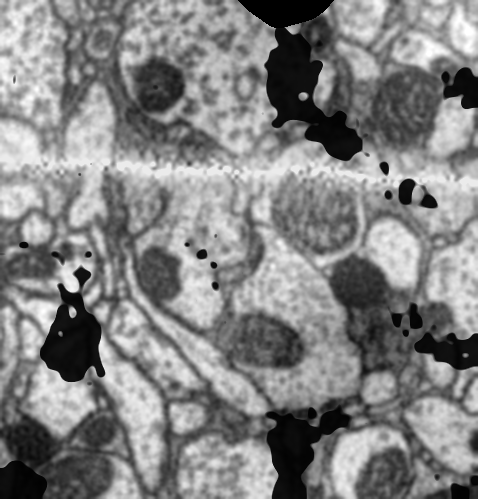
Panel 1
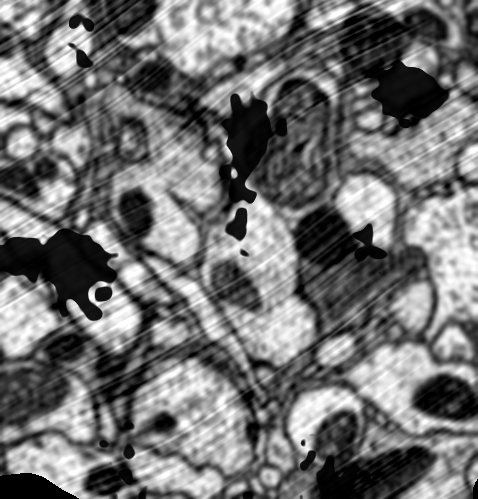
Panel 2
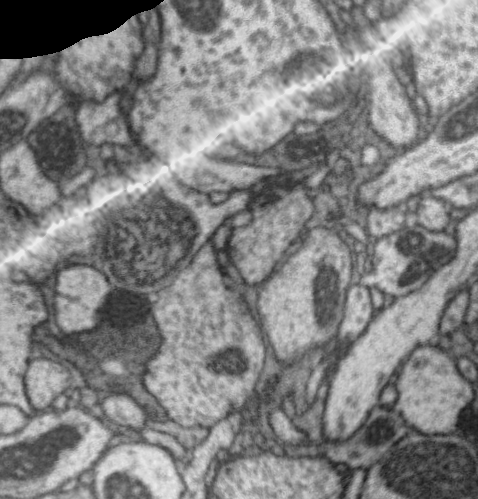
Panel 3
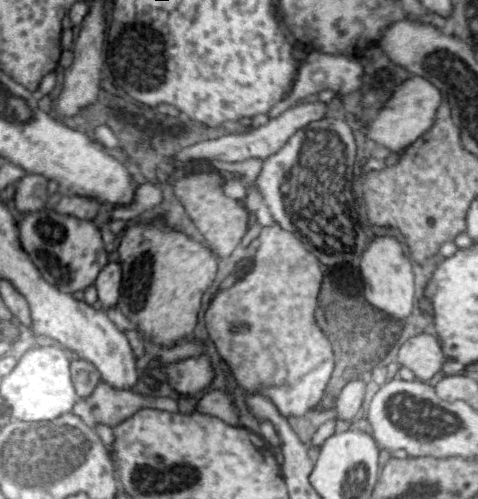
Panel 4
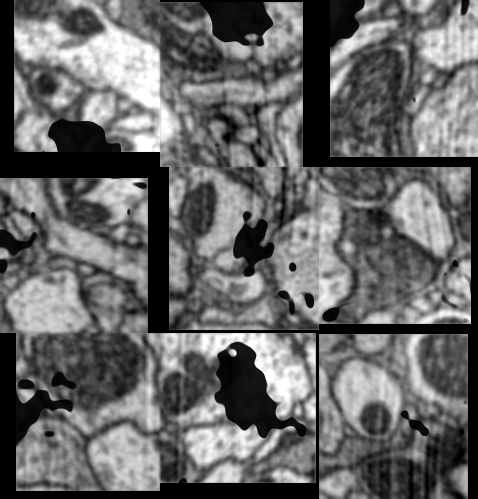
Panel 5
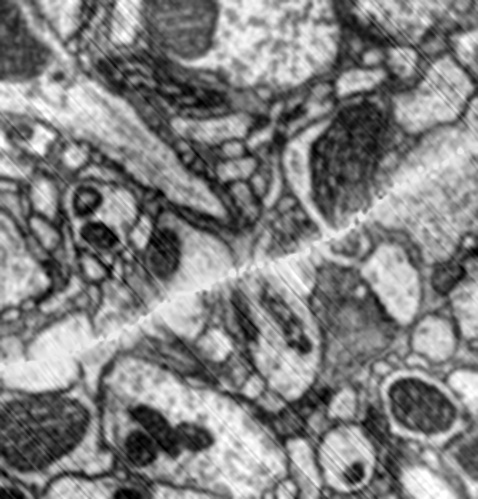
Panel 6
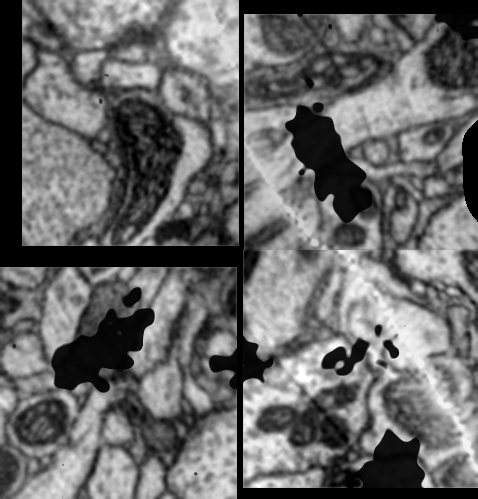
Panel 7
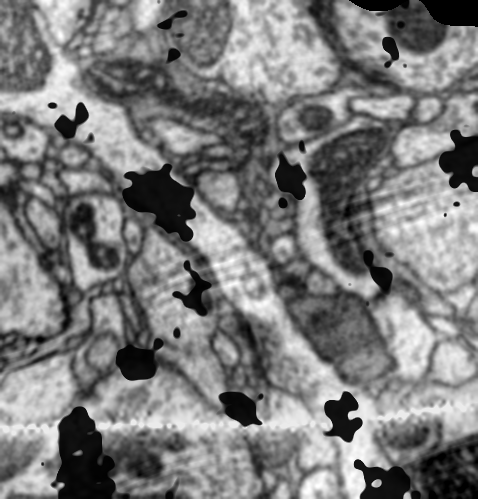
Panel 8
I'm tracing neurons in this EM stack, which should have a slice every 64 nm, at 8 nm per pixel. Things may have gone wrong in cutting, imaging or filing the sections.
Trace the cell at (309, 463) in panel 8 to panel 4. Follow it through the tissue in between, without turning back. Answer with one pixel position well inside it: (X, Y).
(348, 405)

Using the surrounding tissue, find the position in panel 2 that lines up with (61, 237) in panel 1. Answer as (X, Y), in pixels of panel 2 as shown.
(42, 155)

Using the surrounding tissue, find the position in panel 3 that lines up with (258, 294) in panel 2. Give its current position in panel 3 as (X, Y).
(199, 358)

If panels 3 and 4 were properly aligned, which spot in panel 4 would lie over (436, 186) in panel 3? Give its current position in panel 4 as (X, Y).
(25, 165)

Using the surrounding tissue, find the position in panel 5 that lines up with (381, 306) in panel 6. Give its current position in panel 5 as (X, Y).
(413, 248)

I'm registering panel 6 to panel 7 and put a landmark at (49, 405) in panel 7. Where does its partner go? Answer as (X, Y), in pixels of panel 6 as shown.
(411, 386)

